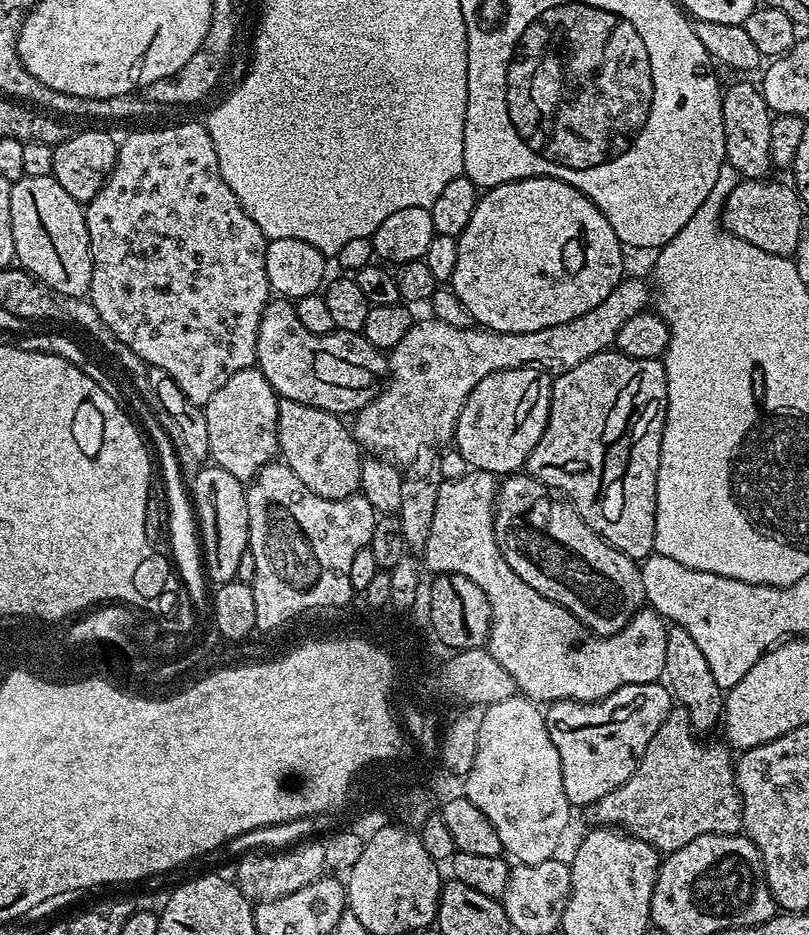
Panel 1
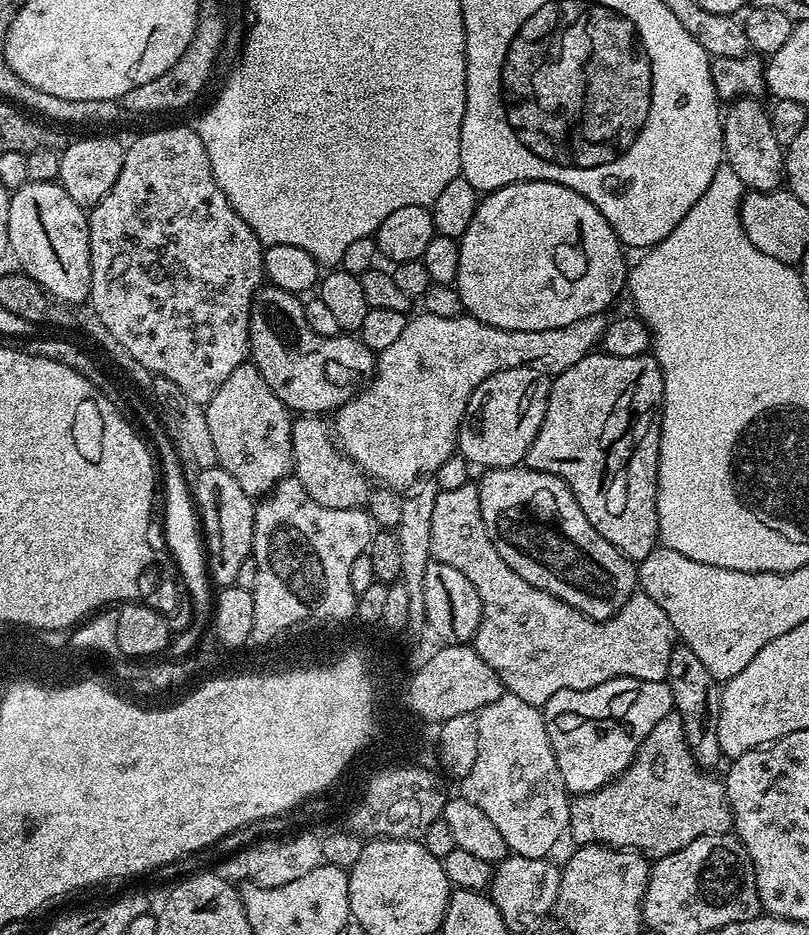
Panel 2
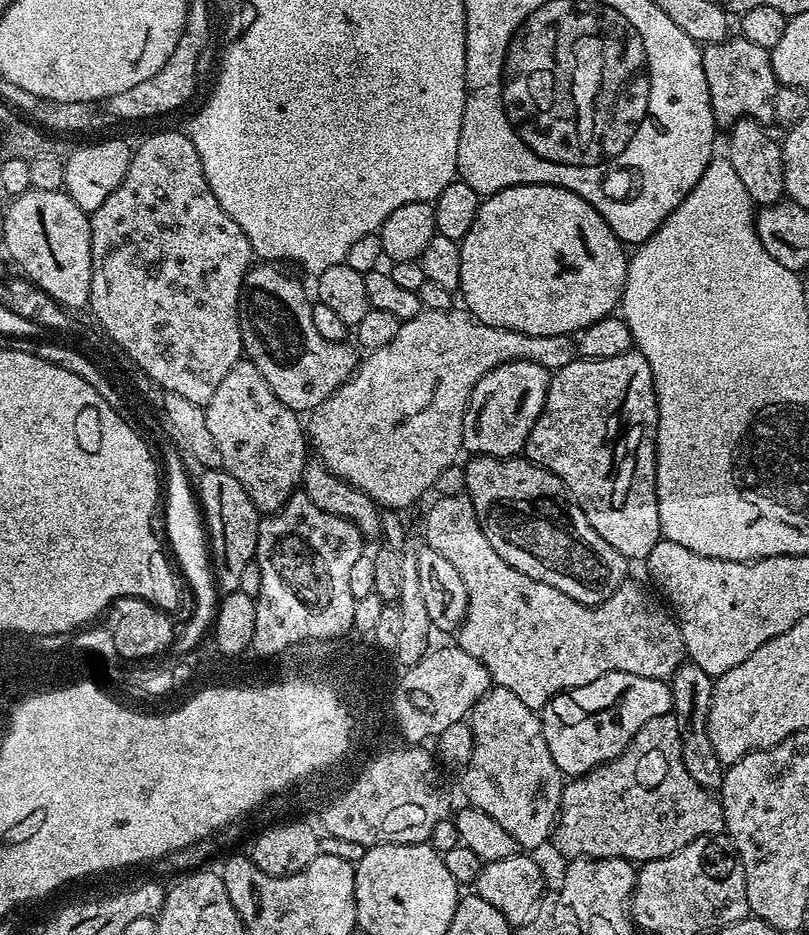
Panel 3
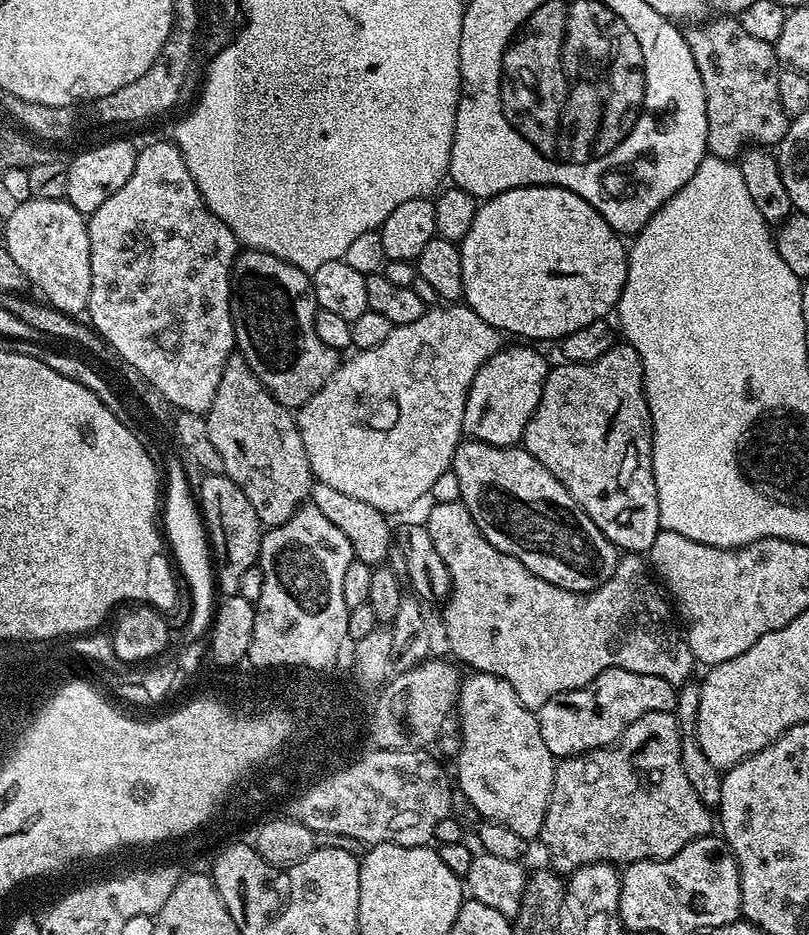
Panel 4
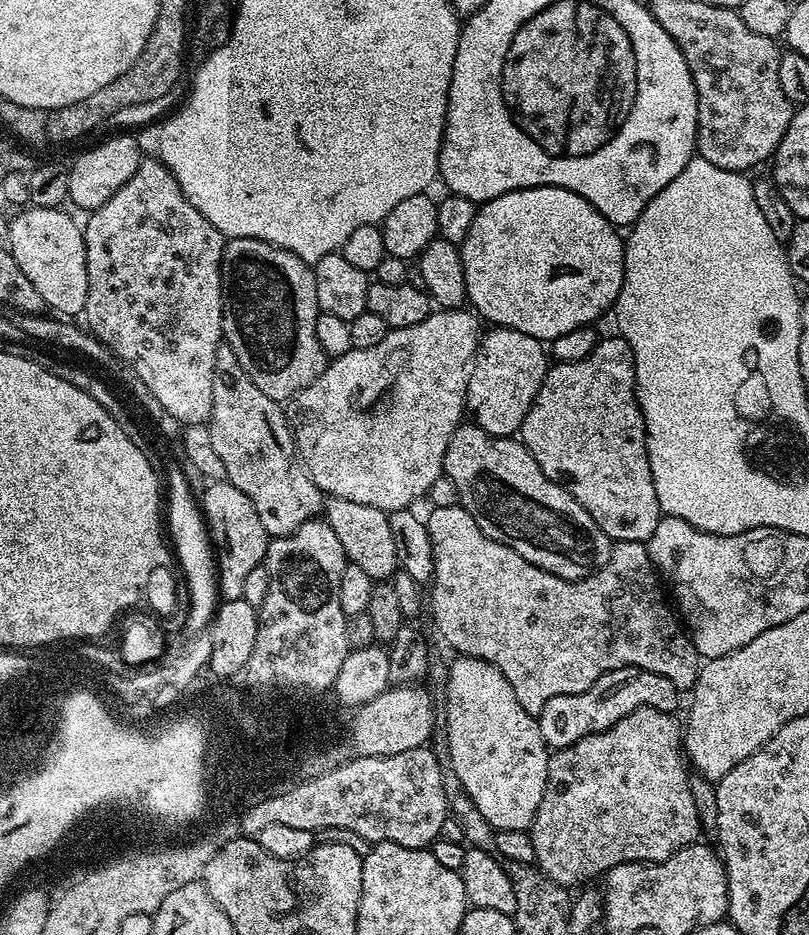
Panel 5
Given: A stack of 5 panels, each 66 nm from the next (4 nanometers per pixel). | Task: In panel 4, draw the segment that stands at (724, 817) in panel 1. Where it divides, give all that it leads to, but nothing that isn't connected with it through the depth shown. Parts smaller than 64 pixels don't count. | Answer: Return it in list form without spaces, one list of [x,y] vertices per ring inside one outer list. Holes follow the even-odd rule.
[[[651,712],[650,714],[642,714],[642,718],[638,718],[628,727],[620,739],[614,744],[609,744],[606,748],[595,748],[589,752],[583,752],[580,756],[569,756],[561,759],[556,765],[556,773],[554,774],[554,782],[552,783],[552,793],[550,794],[550,802],[546,806],[546,814],[542,822],[542,830],[540,831],[539,843],[544,843],[544,848],[548,851],[547,863],[551,865],[557,873],[571,874],[574,870],[578,870],[587,864],[614,864],[617,866],[627,866],[633,864],[635,860],[665,860],[674,854],[678,854],[678,850],[682,850],[682,846],[686,846],[690,842],[694,842],[699,836],[707,836],[714,828],[714,812],[713,809],[707,808],[702,802],[702,798],[698,798],[698,794],[694,794],[694,786],[690,786],[690,778],[686,778],[686,774],[682,771],[682,754],[680,753],[680,721],[676,719],[672,712]]]

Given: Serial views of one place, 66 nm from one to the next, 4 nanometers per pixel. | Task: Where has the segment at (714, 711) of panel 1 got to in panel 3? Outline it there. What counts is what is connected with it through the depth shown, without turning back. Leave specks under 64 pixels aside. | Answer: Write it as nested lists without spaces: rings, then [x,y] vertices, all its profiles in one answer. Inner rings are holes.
[[[691,662],[680,664],[670,681],[672,712],[678,722],[678,734],[682,742],[682,766],[686,766],[686,774],[690,774],[690,778],[694,778],[698,786],[710,793],[715,793],[722,786],[726,771],[726,765],[718,758],[718,754],[714,754],[714,746],[710,743],[708,733],[713,683],[713,677],[708,676],[702,666]]]

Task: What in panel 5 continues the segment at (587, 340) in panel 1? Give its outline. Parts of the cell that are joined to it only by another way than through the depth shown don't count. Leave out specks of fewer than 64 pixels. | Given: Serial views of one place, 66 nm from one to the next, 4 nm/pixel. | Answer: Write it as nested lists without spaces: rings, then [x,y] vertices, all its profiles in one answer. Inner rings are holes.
[[[450,308],[447,310],[434,310],[422,322],[418,322],[409,328],[393,328],[378,342],[378,346],[369,348],[352,347],[346,354],[335,357],[331,362],[325,363],[322,374],[306,390],[308,396],[308,421],[301,428],[295,429],[296,451],[300,457],[300,463],[308,471],[308,477],[320,488],[320,491],[329,497],[337,496],[346,498],[350,502],[362,502],[366,506],[374,506],[382,511],[391,513],[400,509],[407,509],[415,502],[416,496],[428,492],[436,484],[436,479],[441,479],[444,470],[444,458],[446,446],[450,444],[450,438],[462,423],[462,417],[466,412],[466,397],[468,394],[468,373],[470,365],[475,357],[476,350],[480,346],[482,335],[481,321],[477,313],[472,310]]]

